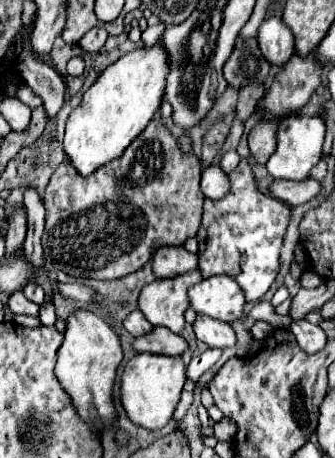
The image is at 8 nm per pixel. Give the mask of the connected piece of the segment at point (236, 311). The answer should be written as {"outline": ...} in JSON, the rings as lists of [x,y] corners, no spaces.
{"outline":[[[215,275],[203,279],[199,285],[193,285],[189,289],[189,299],[197,313],[225,323],[233,323],[243,315],[243,291],[239,289],[237,281],[231,281],[227,275]]]}

